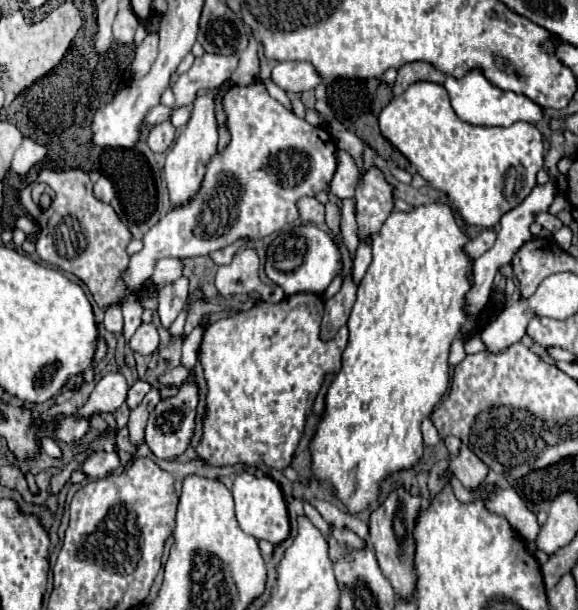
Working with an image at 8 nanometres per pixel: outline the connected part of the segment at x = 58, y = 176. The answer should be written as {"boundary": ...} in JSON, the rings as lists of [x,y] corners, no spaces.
{"boundary":[[[42,170],[36,182],[46,182],[56,192],[52,206],[48,210],[40,210],[38,204],[34,204],[34,200],[30,198],[30,190],[34,184],[26,186],[20,192],[20,204],[40,224],[40,232],[36,236],[36,254],[46,264],[60,266],[60,270],[78,276],[88,286],[100,308],[116,304],[116,298],[120,298],[120,290],[124,290],[124,286],[120,286],[120,274],[124,272],[124,266],[128,266],[130,258],[126,254],[126,246],[132,240],[130,230],[120,222],[110,204],[104,204],[94,198],[92,182],[86,172]]]}

